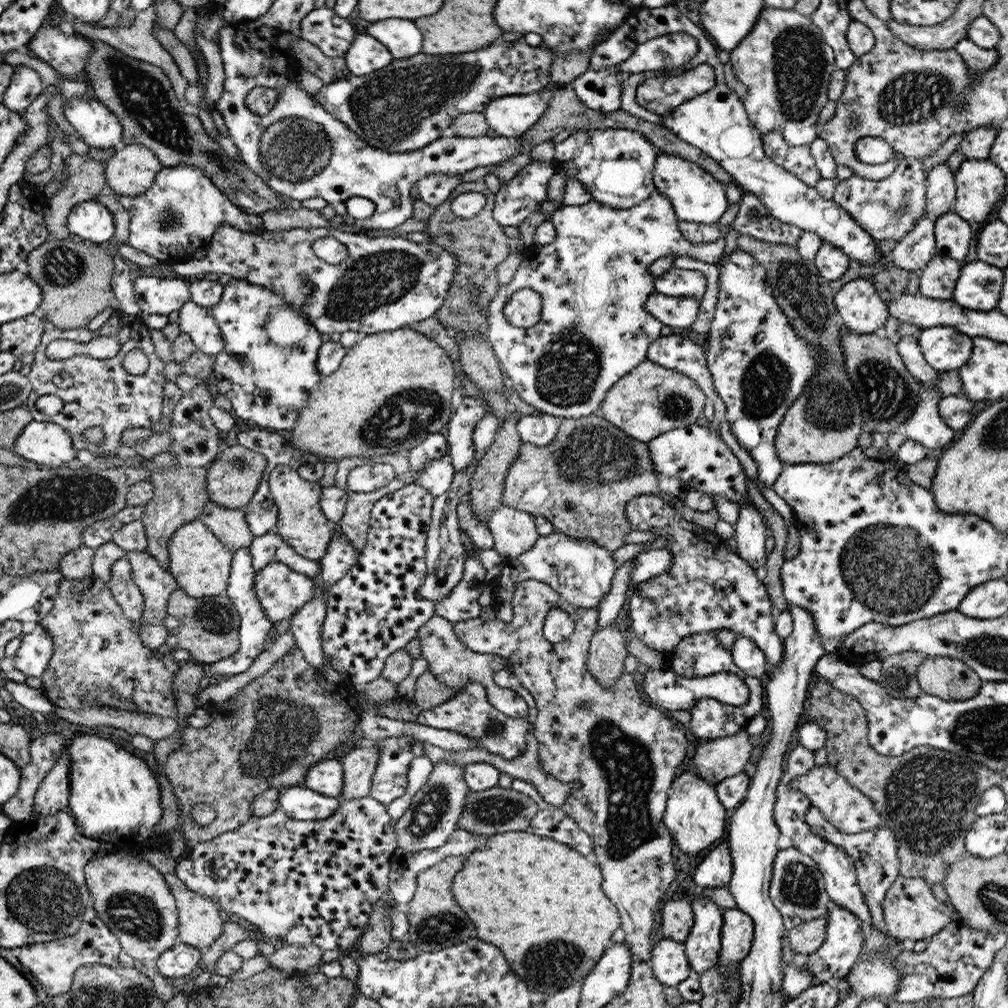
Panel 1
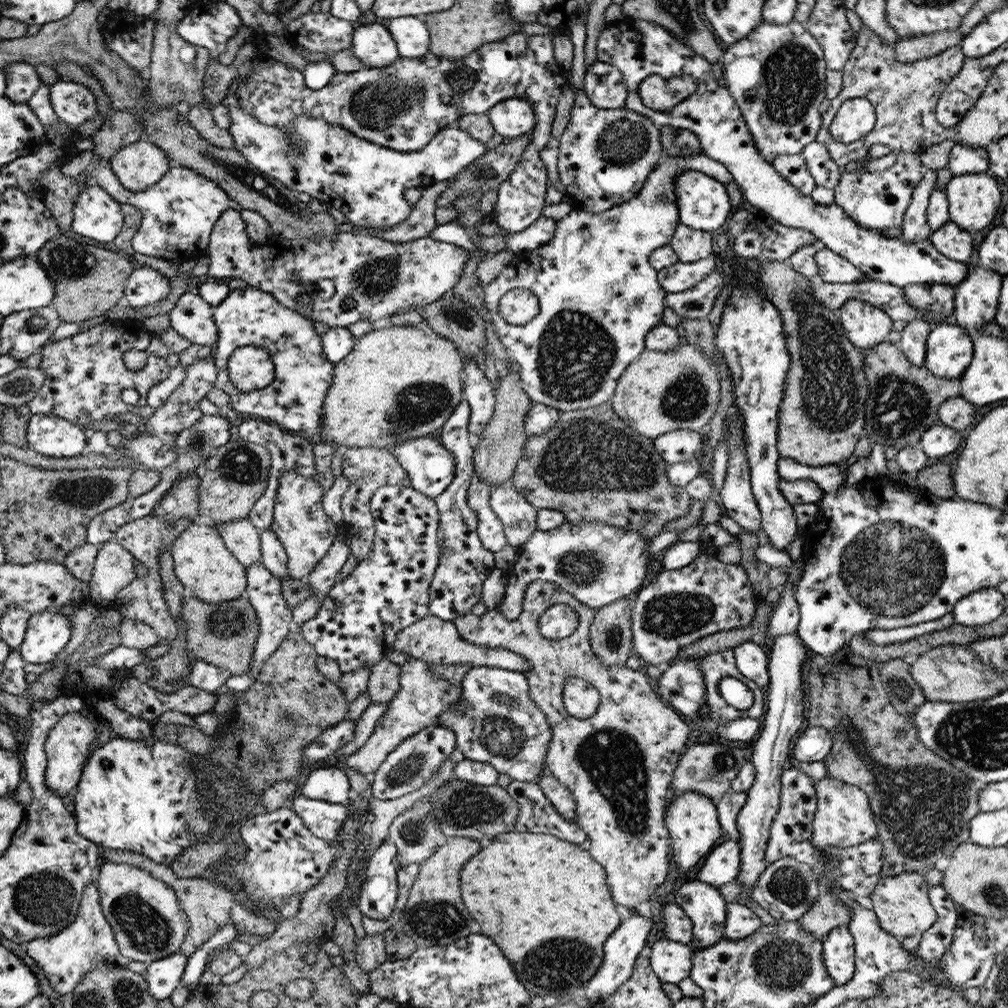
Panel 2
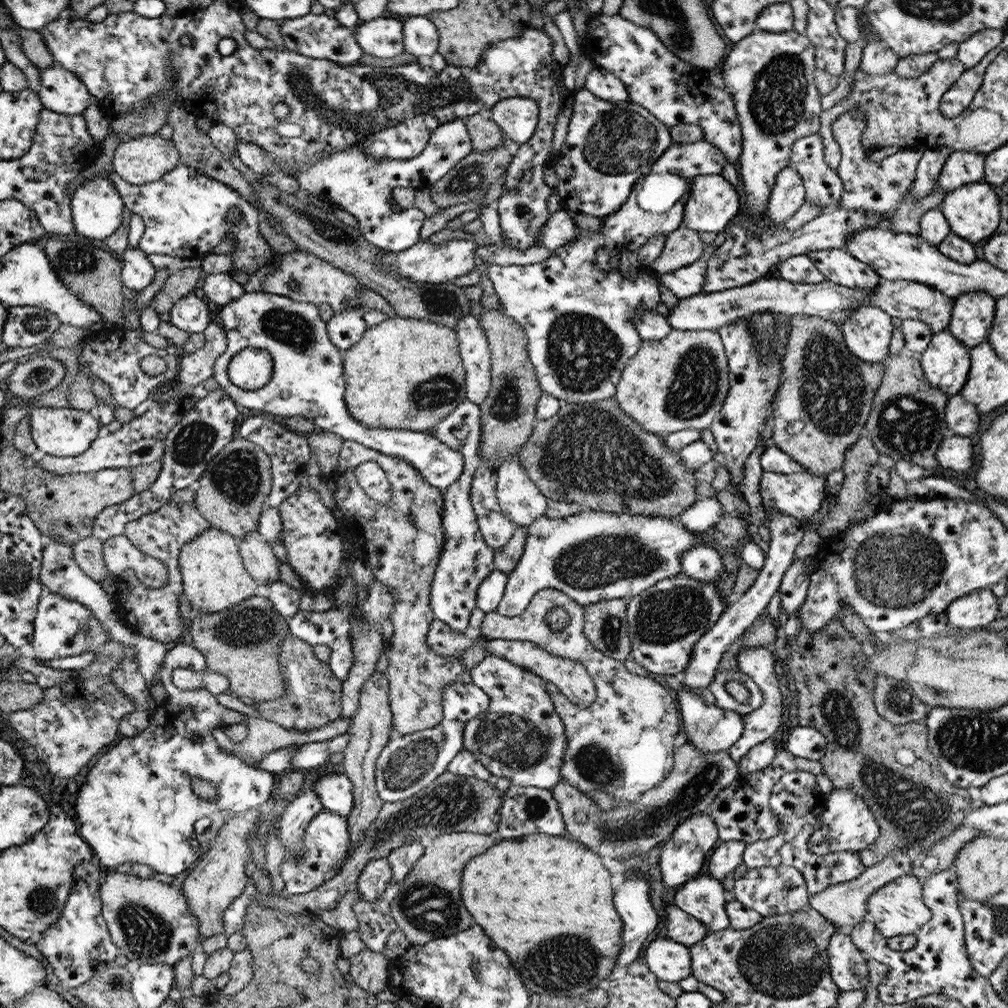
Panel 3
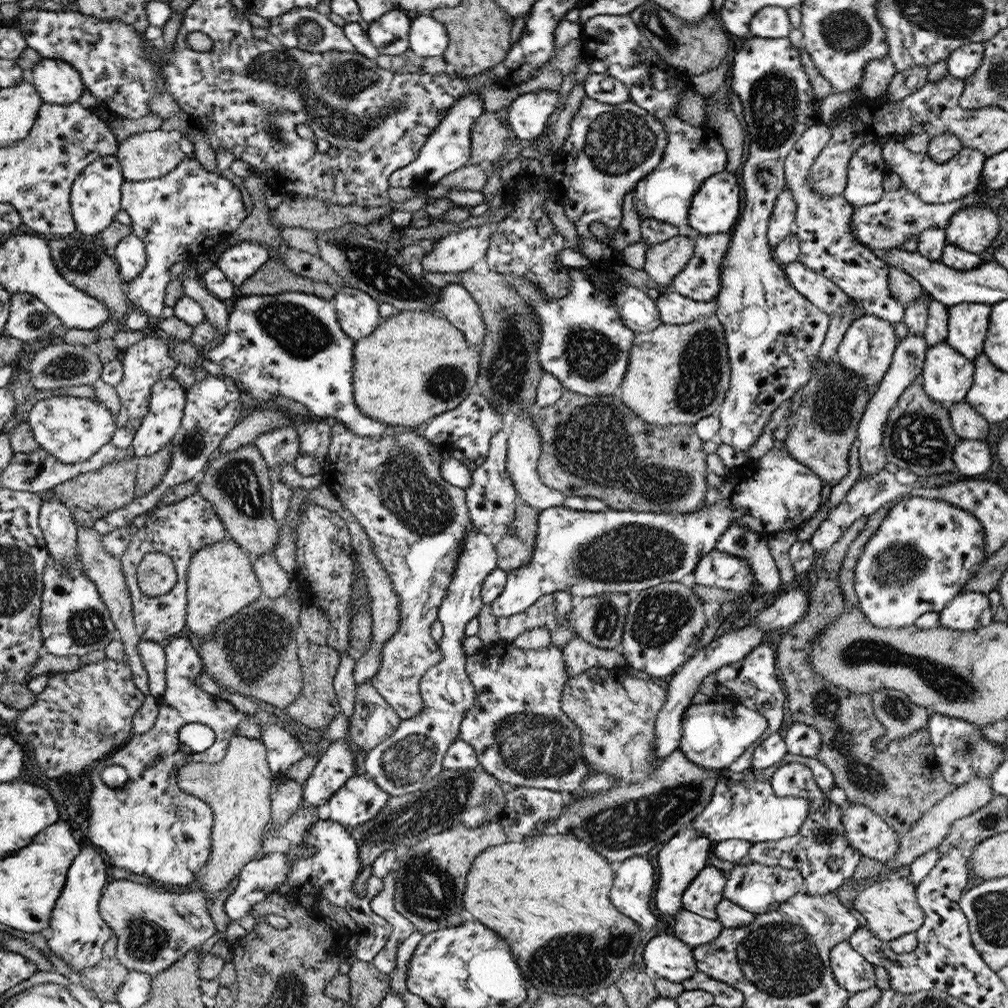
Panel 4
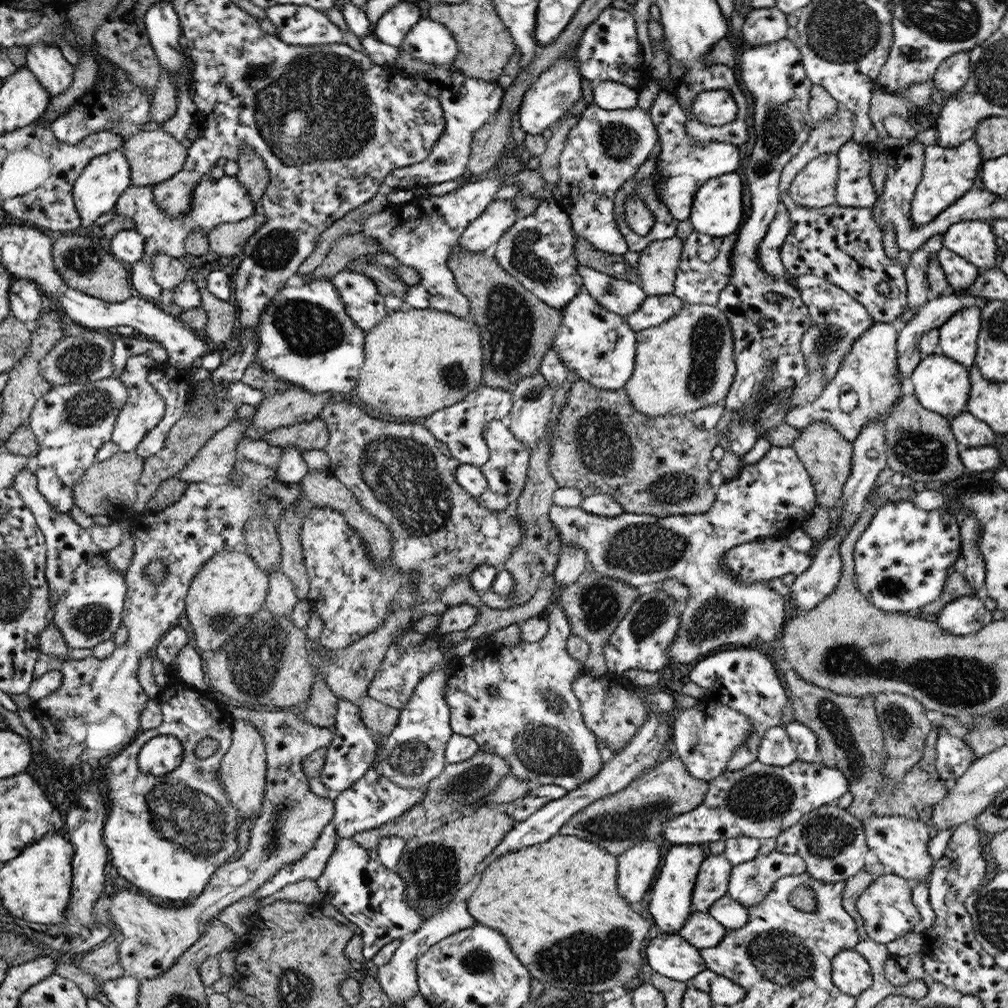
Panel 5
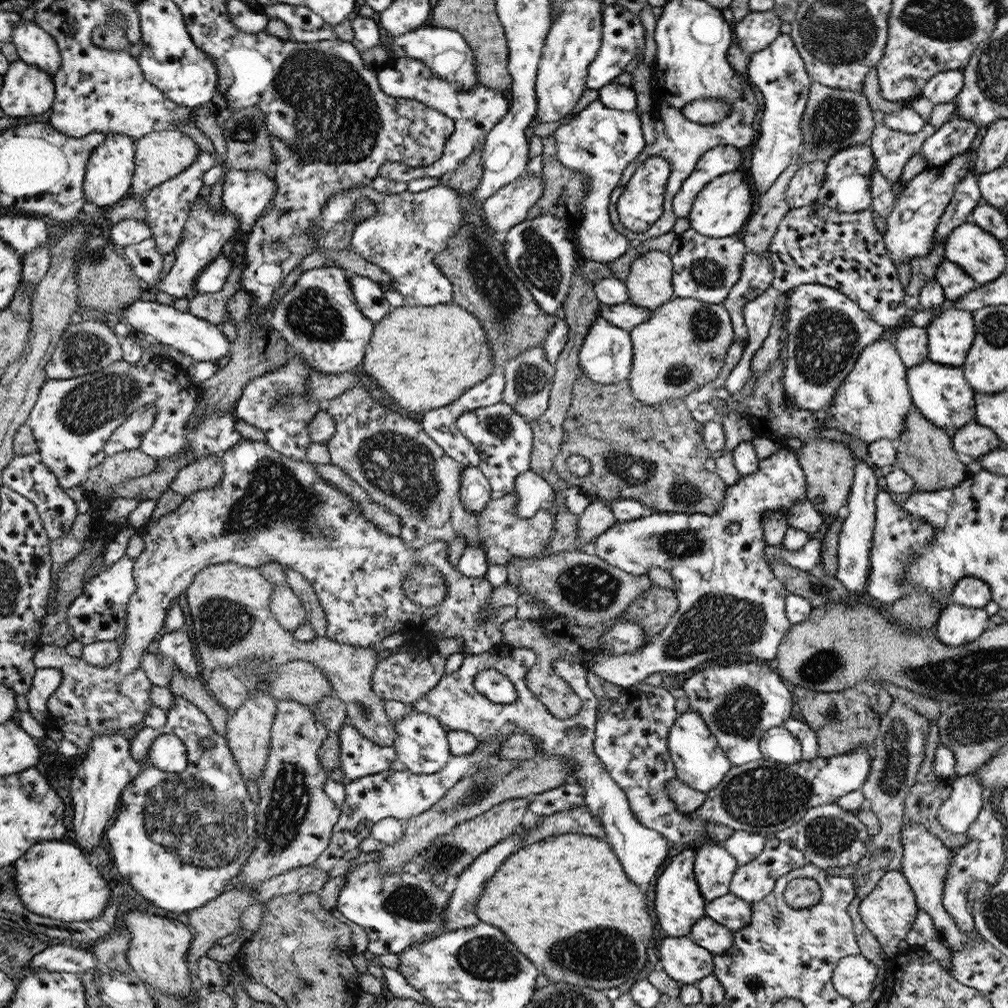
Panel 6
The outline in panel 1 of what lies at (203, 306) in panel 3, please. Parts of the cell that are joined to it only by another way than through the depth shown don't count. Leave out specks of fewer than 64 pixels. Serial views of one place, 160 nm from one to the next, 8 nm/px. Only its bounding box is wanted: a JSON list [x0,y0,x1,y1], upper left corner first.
[178,298,226,356]

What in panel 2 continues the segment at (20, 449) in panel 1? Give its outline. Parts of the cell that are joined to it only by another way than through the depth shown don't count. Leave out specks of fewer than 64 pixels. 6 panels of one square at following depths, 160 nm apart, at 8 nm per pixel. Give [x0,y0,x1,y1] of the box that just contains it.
[27,414,87,458]

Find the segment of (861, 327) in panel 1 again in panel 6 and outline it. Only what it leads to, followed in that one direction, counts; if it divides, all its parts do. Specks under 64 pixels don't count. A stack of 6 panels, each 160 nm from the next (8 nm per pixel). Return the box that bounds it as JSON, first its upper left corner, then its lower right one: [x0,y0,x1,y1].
[812,337,913,443]

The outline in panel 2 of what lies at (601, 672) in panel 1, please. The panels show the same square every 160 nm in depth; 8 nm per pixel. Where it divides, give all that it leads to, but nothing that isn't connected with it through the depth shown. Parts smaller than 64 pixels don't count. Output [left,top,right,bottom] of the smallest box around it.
[589,599,632,666]

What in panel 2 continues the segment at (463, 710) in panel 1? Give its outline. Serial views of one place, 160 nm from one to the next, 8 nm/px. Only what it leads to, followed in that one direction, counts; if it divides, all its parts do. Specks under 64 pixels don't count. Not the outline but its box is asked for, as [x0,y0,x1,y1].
[436,666,552,782]

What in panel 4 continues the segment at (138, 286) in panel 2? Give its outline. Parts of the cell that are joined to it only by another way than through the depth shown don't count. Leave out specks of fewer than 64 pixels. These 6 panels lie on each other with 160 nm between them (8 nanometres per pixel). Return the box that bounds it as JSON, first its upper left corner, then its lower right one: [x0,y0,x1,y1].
[114,232,147,282]

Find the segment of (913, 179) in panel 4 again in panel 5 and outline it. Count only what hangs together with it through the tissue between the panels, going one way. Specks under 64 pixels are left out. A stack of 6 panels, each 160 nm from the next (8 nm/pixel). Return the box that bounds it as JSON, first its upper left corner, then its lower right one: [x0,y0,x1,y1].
[911,138,983,227]

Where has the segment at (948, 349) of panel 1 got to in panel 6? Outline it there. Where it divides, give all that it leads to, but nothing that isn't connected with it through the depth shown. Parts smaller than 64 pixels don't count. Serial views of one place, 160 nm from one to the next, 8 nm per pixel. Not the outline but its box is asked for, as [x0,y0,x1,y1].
[907,359,975,436]

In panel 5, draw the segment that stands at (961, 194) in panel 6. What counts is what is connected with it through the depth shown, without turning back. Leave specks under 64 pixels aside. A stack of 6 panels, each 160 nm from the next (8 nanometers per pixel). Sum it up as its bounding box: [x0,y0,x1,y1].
[904,234,943,310]

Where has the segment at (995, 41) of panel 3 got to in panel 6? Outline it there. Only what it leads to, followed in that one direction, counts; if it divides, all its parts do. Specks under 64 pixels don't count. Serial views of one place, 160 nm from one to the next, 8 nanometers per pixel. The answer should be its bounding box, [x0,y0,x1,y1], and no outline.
[921,69,963,106]

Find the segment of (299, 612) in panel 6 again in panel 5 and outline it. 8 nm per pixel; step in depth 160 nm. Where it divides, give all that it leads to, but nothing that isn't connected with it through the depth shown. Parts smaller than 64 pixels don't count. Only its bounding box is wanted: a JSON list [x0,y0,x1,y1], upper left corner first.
[264,569,299,616]

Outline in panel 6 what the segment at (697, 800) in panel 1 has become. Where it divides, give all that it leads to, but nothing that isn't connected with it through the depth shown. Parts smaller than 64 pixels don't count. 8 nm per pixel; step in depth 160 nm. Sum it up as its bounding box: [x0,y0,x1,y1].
[654,848,706,937]

